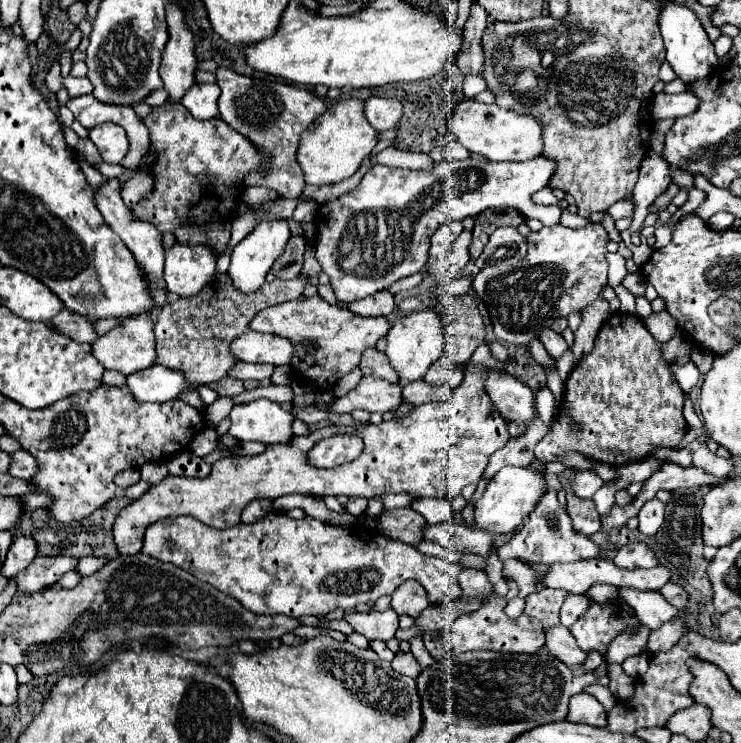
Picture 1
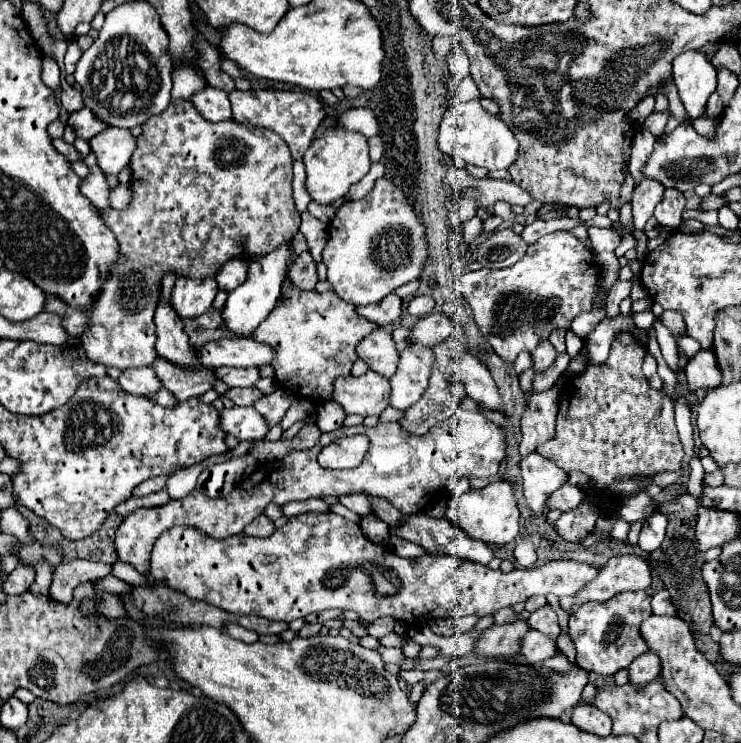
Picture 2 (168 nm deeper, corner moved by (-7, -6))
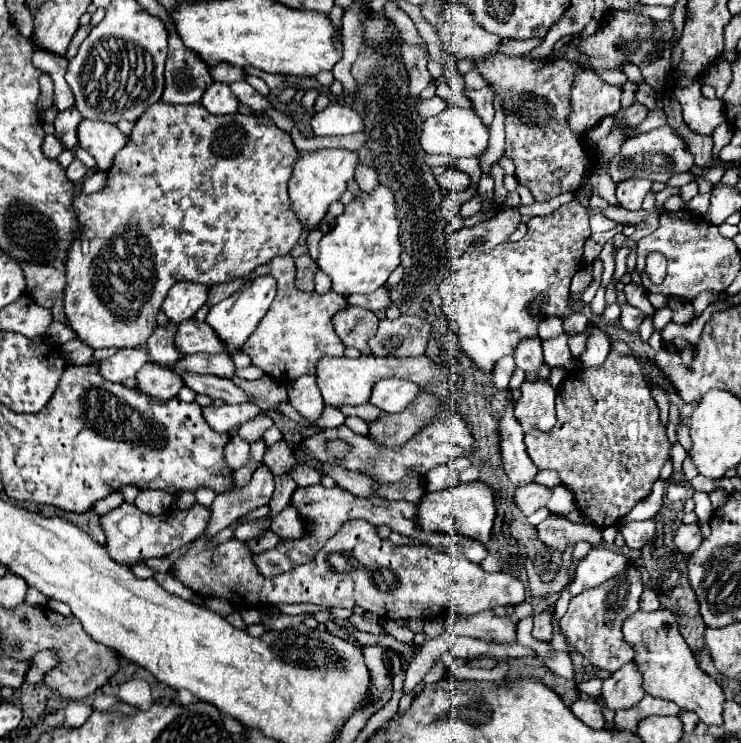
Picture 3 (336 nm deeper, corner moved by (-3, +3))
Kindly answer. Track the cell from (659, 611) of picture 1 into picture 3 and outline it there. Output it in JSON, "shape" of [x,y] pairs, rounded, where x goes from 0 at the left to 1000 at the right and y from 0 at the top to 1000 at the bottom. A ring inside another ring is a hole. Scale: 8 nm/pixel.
{"shape":[[[903,820],[881,825],[857,822],[841,838],[841,855],[857,876],[857,892],[868,906],[868,927],[876,935],[903,941],[914,946],[922,957],[941,960],[941,965],[954,976],[976,976],[978,933],[970,919],[943,898],[935,876],[916,852],[911,825],[906,825]]]}

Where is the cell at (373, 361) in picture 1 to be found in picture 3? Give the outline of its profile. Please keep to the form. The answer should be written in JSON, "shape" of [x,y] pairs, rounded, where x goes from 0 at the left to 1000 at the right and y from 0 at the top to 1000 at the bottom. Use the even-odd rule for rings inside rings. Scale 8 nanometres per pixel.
{"shape":[[[471,410],[466,419],[457,419],[452,424],[449,435],[452,435],[452,448],[460,454],[466,467],[479,467],[487,472],[487,478],[503,478],[498,459],[509,451],[509,437],[511,437],[509,424]]]}

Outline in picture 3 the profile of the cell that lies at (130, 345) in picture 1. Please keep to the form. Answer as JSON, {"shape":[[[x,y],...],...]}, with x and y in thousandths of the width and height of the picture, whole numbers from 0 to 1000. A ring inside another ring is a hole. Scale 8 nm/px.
{"shape":[[[212,136],[182,163],[182,171],[174,182],[171,195],[155,209],[152,225],[147,227],[147,244],[144,252],[136,254],[134,260],[107,260],[101,265],[101,281],[107,287],[107,300],[112,306],[112,314],[107,324],[101,324],[101,332],[96,332],[93,351],[90,351],[90,386],[88,386],[88,424],[104,454],[126,467],[190,467],[198,462],[204,448],[209,445],[212,437],[212,419],[225,400],[225,392],[239,381],[239,378],[266,378],[277,384],[290,384],[309,378],[314,373],[331,373],[339,367],[347,357],[366,351],[366,346],[374,343],[387,343],[404,324],[409,303],[398,292],[393,265],[387,257],[387,244],[393,238],[393,227],[398,217],[404,214],[404,206],[395,195],[395,187],[390,179],[379,176],[371,163],[363,155],[344,155],[344,152],[314,152],[314,155],[285,155],[279,147],[274,147],[271,139],[258,139],[258,141],[225,141],[220,136]]]}

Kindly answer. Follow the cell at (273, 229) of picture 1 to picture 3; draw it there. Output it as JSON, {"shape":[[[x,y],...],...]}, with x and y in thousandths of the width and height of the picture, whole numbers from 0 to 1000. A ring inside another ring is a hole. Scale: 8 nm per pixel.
{"shape":[[[350,370],[344,376],[336,376],[325,384],[323,392],[317,392],[312,400],[301,402],[298,408],[287,410],[282,424],[279,424],[279,435],[290,443],[290,448],[296,451],[296,456],[301,462],[306,462],[306,467],[312,470],[312,475],[317,475],[317,470],[323,470],[333,454],[341,448],[341,443],[350,437],[352,427],[363,419],[363,410],[371,400],[371,389],[374,389],[374,378],[366,370]]]}

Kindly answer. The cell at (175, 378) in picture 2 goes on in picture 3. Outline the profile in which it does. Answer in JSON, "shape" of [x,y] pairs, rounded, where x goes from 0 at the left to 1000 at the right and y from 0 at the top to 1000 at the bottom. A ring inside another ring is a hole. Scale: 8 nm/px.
{"shape":[[[204,486],[196,489],[193,497],[188,497],[185,513],[193,529],[201,529],[204,534],[215,534],[215,537],[231,537],[247,521],[247,510],[242,510],[236,499]]]}

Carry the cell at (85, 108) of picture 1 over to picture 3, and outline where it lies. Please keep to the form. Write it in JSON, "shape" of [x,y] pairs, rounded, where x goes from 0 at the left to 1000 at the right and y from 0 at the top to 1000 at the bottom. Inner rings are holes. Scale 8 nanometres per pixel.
{"shape":[[[93,144],[88,149],[80,149],[77,163],[74,163],[74,182],[85,190],[90,201],[99,201],[104,192],[104,171],[112,163],[112,155],[101,147]]]}

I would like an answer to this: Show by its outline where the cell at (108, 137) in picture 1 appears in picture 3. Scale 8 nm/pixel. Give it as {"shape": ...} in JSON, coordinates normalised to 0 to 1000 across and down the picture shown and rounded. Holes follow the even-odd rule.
{"shape":[[[112,160],[104,184],[107,184],[107,195],[131,217],[131,225],[136,230],[150,227],[152,211],[171,192],[171,184],[161,176],[161,171],[142,163]]]}

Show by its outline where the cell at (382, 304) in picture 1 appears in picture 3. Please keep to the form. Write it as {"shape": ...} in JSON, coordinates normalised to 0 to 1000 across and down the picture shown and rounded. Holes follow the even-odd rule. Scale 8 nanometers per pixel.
{"shape":[[[511,386],[511,389],[509,389],[506,394],[501,394],[501,397],[471,397],[468,405],[471,405],[471,410],[490,413],[490,416],[503,419],[503,421],[520,419],[520,416],[528,410],[525,389],[522,389],[522,386]]]}

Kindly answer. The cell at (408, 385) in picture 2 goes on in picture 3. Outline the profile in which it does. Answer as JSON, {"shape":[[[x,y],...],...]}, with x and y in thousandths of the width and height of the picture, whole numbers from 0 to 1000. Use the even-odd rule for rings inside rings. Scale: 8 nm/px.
{"shape":[[[514,510],[506,518],[506,526],[501,532],[501,542],[517,550],[520,556],[536,556],[544,553],[565,529],[565,518],[547,510]]]}

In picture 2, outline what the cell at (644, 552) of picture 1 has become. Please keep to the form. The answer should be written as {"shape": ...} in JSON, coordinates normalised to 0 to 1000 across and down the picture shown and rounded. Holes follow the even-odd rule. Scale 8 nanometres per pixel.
{"shape":[[[857,746],[827,748],[814,764],[808,778],[800,778],[787,797],[773,802],[773,816],[789,813],[795,808],[822,808],[830,799],[846,794],[873,794],[879,786],[879,762],[873,754]]]}

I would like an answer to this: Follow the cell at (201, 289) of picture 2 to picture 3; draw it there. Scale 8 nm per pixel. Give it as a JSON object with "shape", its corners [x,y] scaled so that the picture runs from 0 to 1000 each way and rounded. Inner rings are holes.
{"shape":[[[242,378],[228,389],[225,402],[220,405],[220,419],[231,432],[258,429],[269,413],[279,408],[282,386],[260,378]]]}

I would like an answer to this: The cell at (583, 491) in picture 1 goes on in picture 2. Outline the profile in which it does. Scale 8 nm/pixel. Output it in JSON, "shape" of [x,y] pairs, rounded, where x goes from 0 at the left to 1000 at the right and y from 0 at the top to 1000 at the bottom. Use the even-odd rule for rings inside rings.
{"shape":[[[762,649],[760,654],[754,654],[754,657],[744,665],[744,673],[738,676],[738,684],[741,684],[741,686],[765,689],[765,686],[779,684],[779,681],[784,678],[784,673],[787,673],[787,662],[784,662],[779,654]]]}

